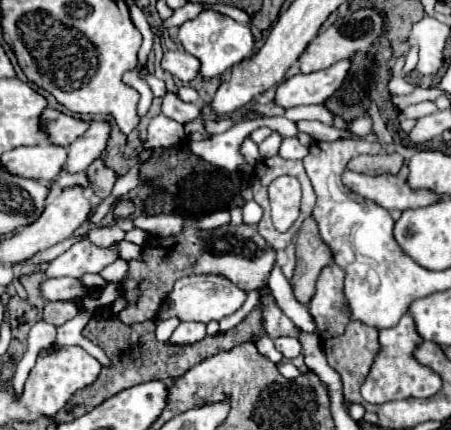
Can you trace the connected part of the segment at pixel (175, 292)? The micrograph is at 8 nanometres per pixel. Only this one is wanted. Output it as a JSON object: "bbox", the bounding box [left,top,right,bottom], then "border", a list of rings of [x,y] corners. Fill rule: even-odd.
{"bbox":[155,275,247,323],"border":[[[189,275],[175,283],[167,299],[161,303],[161,307],[155,311],[155,323],[177,317],[179,321],[219,321],[231,313],[235,313],[247,299],[247,293],[241,291],[237,285],[233,285],[229,279],[219,275]]]}

